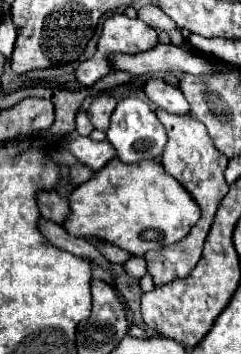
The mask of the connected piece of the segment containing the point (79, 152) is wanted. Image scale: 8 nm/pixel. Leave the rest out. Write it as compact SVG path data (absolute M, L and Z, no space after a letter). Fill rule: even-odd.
M72 131L66 137L66 149L92 171L102 169L110 159L116 157L116 151L108 141L92 141L90 137L78 135L78 131Z

